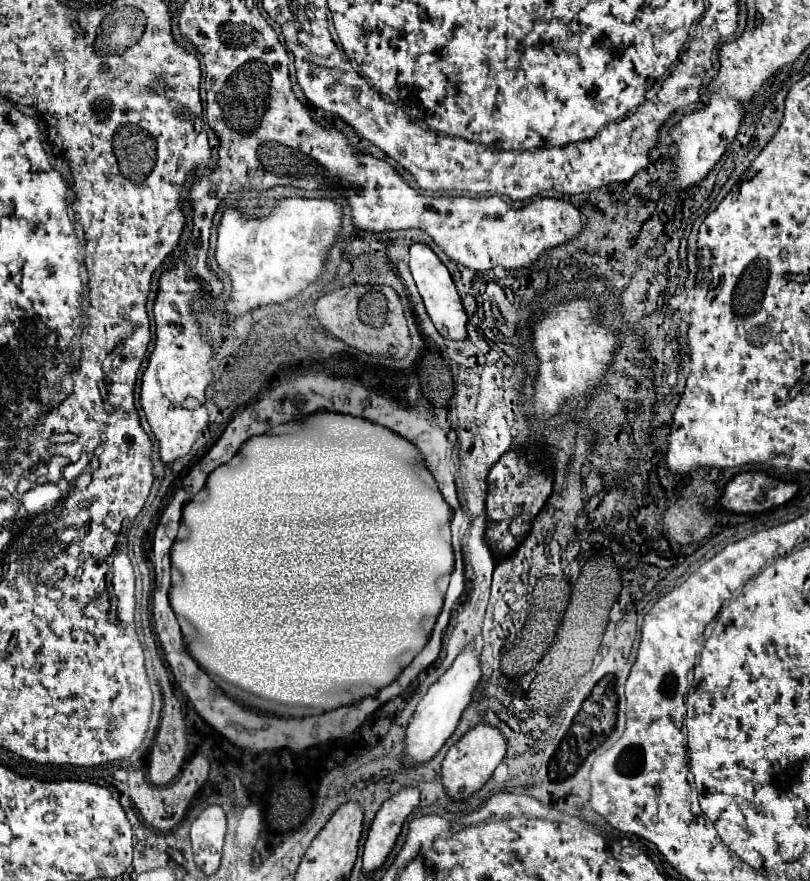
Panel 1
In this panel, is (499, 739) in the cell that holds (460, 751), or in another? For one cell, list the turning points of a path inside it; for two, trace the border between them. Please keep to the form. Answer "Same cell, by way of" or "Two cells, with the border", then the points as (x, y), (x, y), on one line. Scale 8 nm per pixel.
Same cell, by way of (479, 746)

